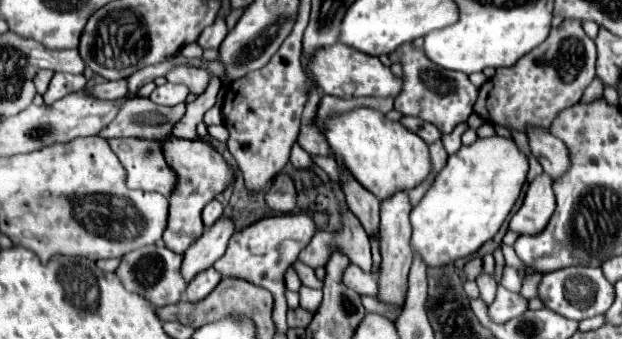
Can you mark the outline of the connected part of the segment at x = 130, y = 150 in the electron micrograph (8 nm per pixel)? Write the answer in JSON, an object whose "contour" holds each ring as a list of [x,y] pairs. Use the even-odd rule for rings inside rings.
{"contour":[[[110,138],[112,152],[126,170],[126,186],[136,190],[152,190],[168,196],[176,186],[176,176],[166,166],[162,144],[136,138]]]}

